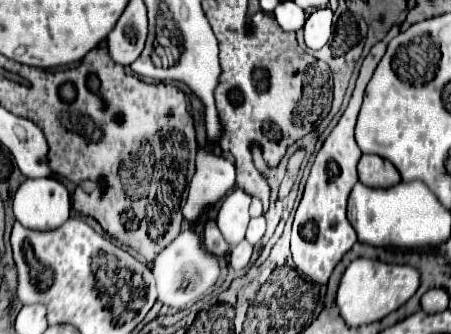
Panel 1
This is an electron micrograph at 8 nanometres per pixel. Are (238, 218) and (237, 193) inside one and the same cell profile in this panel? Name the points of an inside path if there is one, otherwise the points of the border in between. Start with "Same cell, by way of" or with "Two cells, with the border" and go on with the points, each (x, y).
Same cell, by way of (235, 206)

